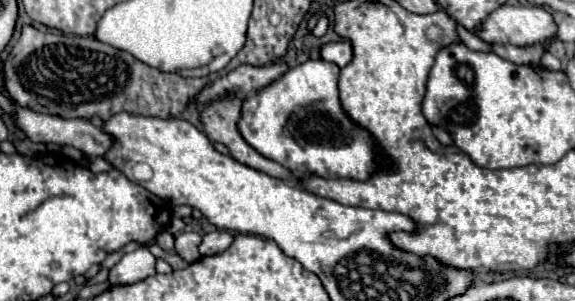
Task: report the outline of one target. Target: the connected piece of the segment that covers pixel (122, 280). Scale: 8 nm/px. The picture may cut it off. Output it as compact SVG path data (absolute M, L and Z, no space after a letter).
M136 249L132 253L126 253L118 265L110 269L110 285L130 285L136 281L142 281L150 275L154 275L154 263L156 257L148 249Z

